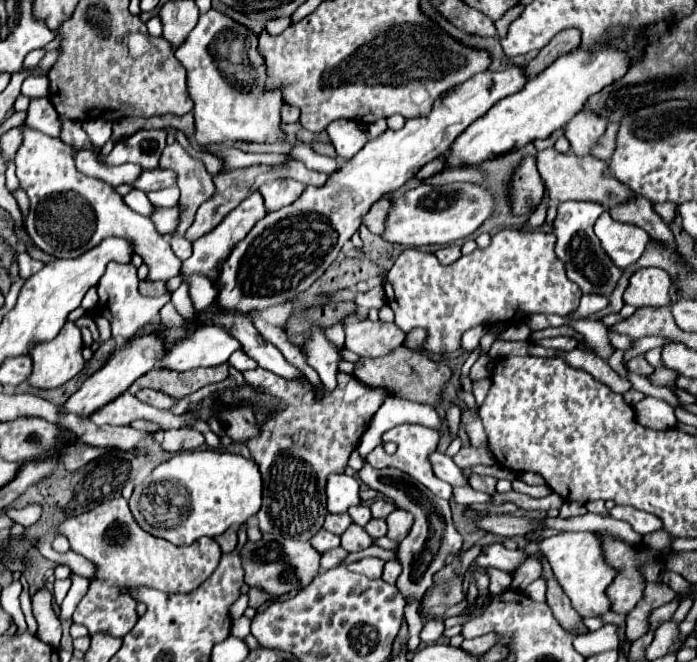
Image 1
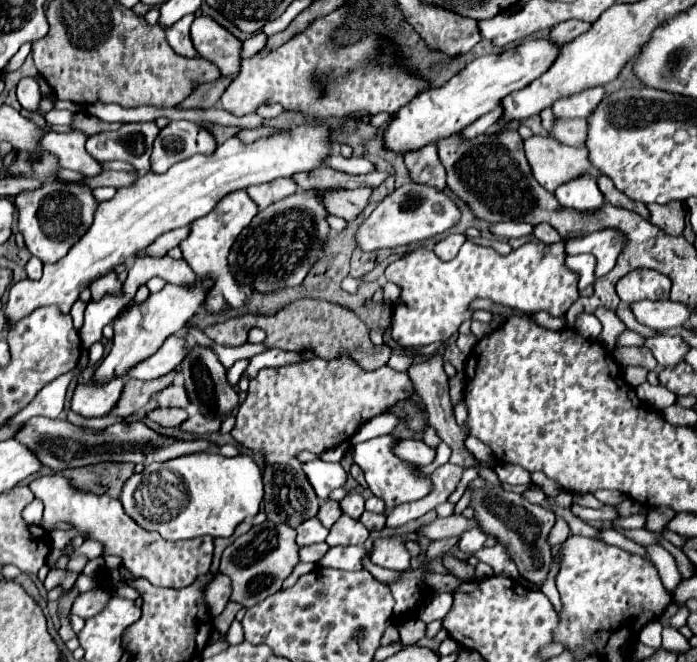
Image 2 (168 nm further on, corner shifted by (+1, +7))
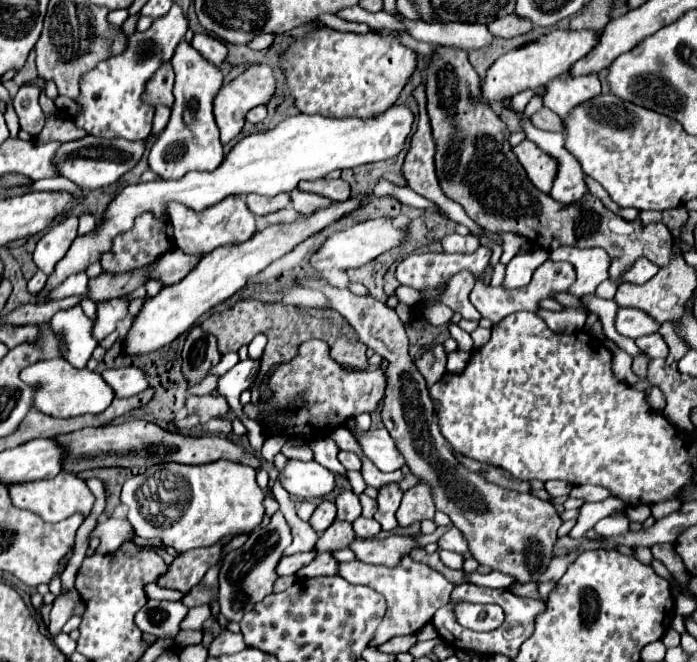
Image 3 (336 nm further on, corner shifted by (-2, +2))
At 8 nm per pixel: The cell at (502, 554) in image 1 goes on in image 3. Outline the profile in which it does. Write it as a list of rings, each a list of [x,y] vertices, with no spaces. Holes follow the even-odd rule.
[[[450,527],[438,539],[438,545],[440,545],[440,549],[448,549],[448,551],[456,551],[456,553],[468,553],[468,539],[456,527]]]

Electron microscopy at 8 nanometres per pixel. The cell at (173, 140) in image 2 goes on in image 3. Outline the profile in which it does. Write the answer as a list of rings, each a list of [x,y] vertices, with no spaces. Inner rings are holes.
[[[186,39],[176,47],[172,65],[176,73],[176,101],[172,107],[172,117],[148,153],[150,169],[162,179],[180,179],[188,171],[214,171],[224,159],[220,131],[212,117],[212,101],[220,91],[222,73],[216,65],[206,61]]]

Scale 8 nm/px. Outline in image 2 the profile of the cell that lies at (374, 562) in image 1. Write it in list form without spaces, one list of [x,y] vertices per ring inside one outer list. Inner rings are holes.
[[[335,546],[329,548],[329,552],[317,564],[337,570],[361,570],[361,558],[365,554],[365,546]]]

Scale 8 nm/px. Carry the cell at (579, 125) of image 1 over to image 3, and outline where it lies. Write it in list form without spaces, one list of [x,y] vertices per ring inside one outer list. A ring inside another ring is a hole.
[[[596,75],[556,77],[546,85],[544,107],[552,109],[560,117],[568,117],[568,113],[576,109],[576,105],[582,105],[584,101],[590,101],[600,93],[602,87]]]

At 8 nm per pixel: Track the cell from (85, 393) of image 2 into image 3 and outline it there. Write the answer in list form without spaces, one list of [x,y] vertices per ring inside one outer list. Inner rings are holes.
[[[64,359],[38,361],[30,367],[26,367],[20,377],[26,383],[40,385],[40,389],[36,391],[36,397],[34,397],[34,407],[52,417],[78,417],[78,415],[86,415],[86,413],[102,413],[104,409],[108,409],[108,405],[114,399],[112,387],[108,387],[106,381],[98,373],[92,373],[88,369],[74,369]],[[86,391],[92,393],[92,397],[82,397],[82,393],[86,393]]]

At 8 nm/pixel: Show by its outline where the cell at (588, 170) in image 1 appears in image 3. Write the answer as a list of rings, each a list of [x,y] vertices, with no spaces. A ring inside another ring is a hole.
[[[524,139],[520,145],[514,147],[514,153],[518,157],[518,161],[522,163],[522,167],[526,169],[530,181],[542,191],[542,193],[550,193],[552,189],[552,181],[556,177],[556,159],[550,157],[548,153],[542,153],[542,149]]]

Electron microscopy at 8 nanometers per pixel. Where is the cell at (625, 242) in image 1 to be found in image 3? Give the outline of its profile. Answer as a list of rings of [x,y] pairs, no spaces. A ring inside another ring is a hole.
[[[564,245],[560,249],[554,249],[550,253],[552,261],[568,261],[576,269],[576,283],[570,287],[568,293],[582,297],[588,293],[594,293],[594,289],[608,279],[608,265],[610,257],[600,247],[590,249],[576,249],[570,245]]]

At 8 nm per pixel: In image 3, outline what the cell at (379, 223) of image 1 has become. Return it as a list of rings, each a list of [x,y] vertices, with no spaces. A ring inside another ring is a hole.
[[[294,189],[290,197],[292,197],[292,207],[304,215],[312,215],[314,209],[324,209],[328,203],[336,203],[328,201],[328,197],[320,197],[316,193],[304,193],[300,189]]]

